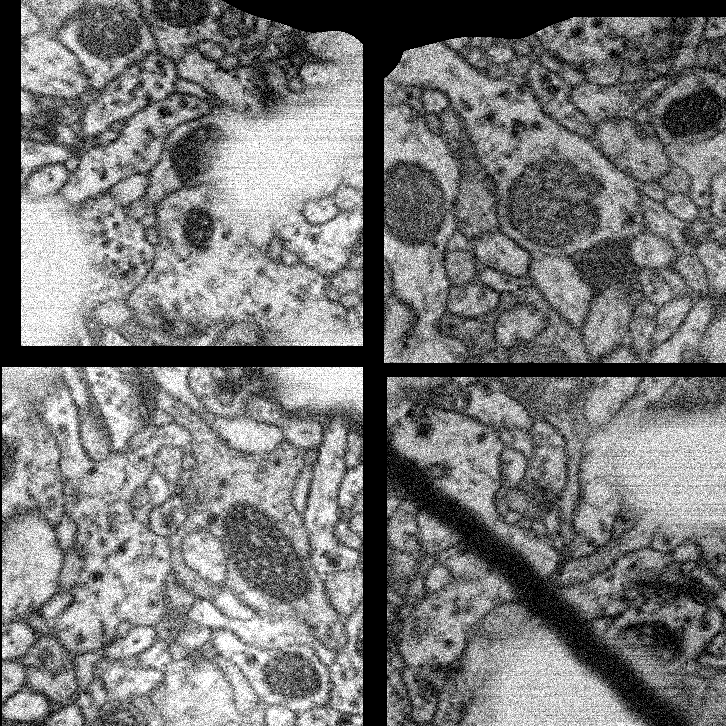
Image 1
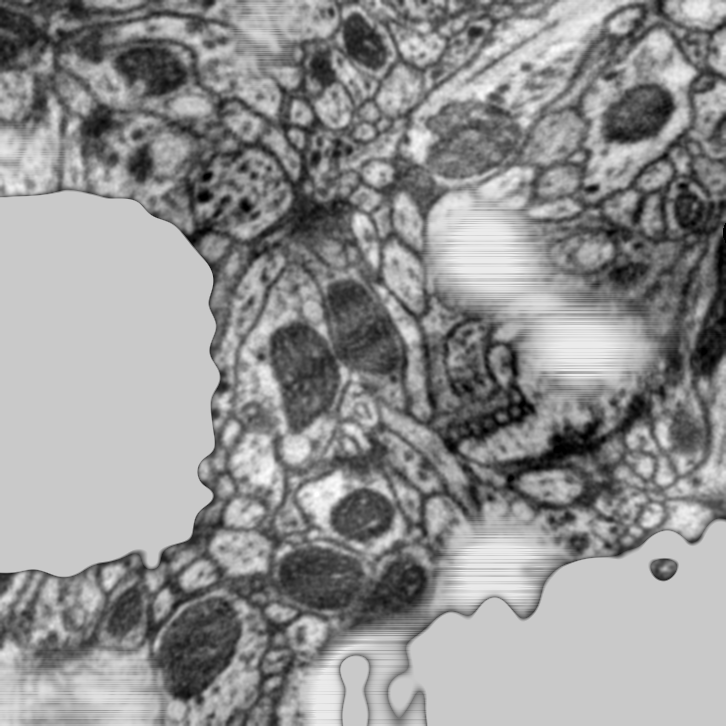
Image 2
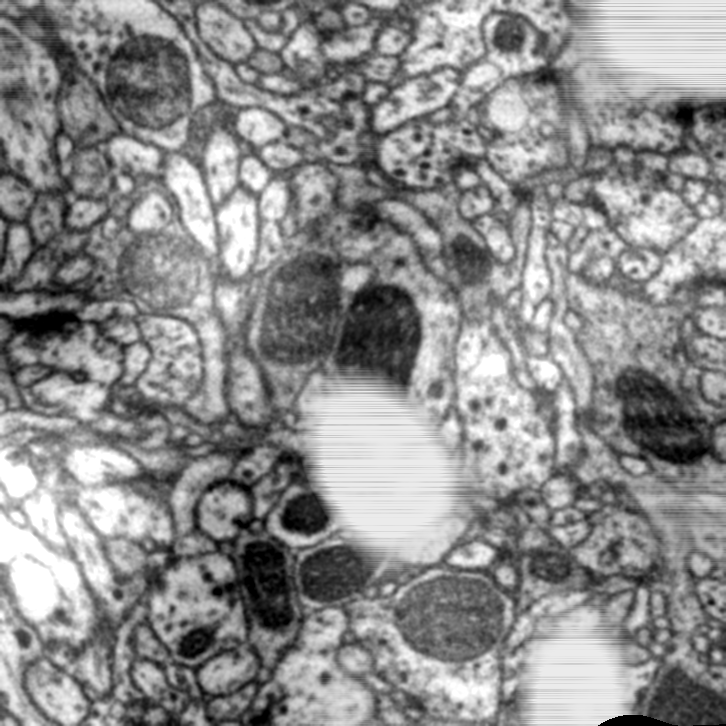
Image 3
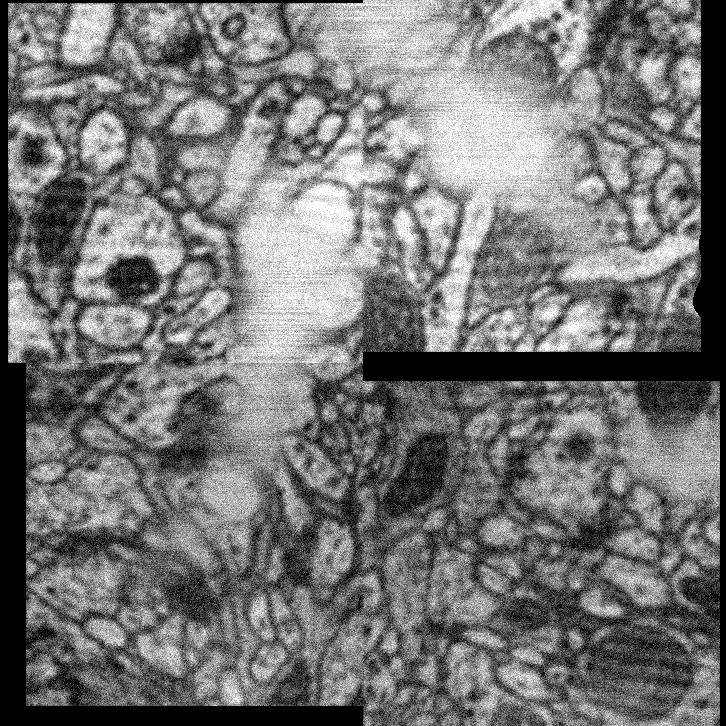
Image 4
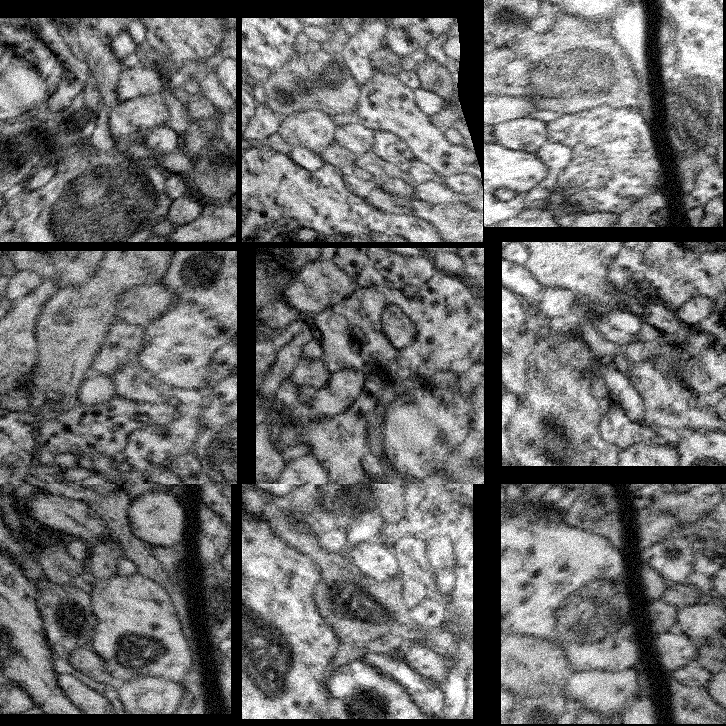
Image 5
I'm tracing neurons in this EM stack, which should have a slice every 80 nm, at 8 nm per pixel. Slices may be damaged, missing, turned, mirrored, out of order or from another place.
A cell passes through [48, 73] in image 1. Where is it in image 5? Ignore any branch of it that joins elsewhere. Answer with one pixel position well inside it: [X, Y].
[321, 283]

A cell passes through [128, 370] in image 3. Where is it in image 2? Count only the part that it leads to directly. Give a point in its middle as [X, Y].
[500, 361]

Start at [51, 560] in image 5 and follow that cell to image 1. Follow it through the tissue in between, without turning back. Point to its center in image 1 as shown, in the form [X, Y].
[508, 619]

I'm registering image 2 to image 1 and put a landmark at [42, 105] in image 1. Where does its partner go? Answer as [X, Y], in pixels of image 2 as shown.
[314, 49]

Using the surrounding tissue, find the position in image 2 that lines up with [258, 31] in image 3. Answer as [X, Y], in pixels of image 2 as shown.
[370, 91]

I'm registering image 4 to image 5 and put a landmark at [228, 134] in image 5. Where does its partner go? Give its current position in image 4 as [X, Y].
[514, 586]

